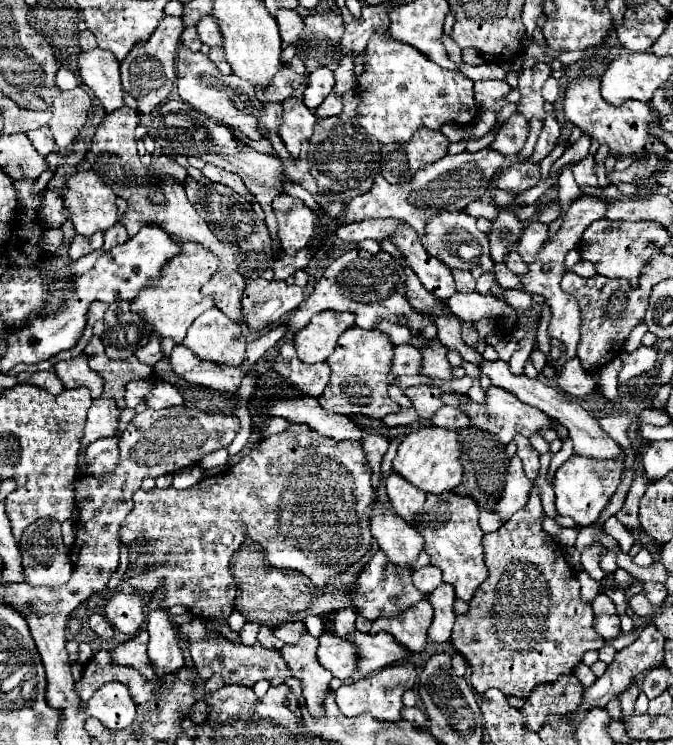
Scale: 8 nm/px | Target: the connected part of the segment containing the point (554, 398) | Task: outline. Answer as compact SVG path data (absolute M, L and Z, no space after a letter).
M483 360L481 366L479 366L479 370L481 370L481 374L485 374L485 376L491 378L493 386L499 386L499 388L515 394L517 398L521 398L521 402L525 402L529 406L541 408L541 412L545 412L547 416L551 416L553 420L557 420L559 424L563 424L569 430L569 438L573 440L573 446L575 446L577 454L585 454L585 456L591 456L591 458L617 458L621 454L619 444L601 428L601 424L579 402L571 400L567 394L559 392L557 388L547 386L541 380L531 380L525 374L515 376L515 374L511 374L507 362L501 362L501 360L497 360L497 362Z

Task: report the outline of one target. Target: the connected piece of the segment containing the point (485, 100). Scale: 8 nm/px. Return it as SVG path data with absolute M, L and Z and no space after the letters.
M479 80L475 82L475 100L481 110L497 110L505 104L503 96L511 88L503 80Z

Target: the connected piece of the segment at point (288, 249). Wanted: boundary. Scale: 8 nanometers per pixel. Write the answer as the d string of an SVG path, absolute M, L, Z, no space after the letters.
M281 194L273 200L273 212L279 226L279 240L283 252L295 256L315 234L315 212L301 200Z

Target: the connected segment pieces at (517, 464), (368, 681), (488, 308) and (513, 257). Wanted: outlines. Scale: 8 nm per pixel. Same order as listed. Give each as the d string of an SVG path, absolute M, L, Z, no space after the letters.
M513 456L513 460L509 462L509 470L507 470L507 484L505 484L505 492L503 496L497 500L495 512L503 518L511 518L517 510L521 510L527 504L527 496L531 490L531 482L527 480L527 476L523 474L523 464L517 456Z
M397 664L397 666L387 666L377 670L375 674L355 680L353 684L343 684L339 690L335 690L337 694L337 706L345 716L359 716L363 712L369 712L371 716L375 716L377 720L391 720L397 722L401 720L401 696L405 690L413 688L417 678L417 670L415 666L405 666L405 664Z
M457 292L447 300L447 306L463 322L477 322L481 318L499 316L499 314L511 310L511 306L505 300L497 300L491 294L483 296L477 292L471 292L471 294Z
M517 250L509 252L509 256L505 256L505 266L507 266L511 272L515 272L517 276L523 276L523 274L527 272L527 264L521 260L521 256L517 254Z

